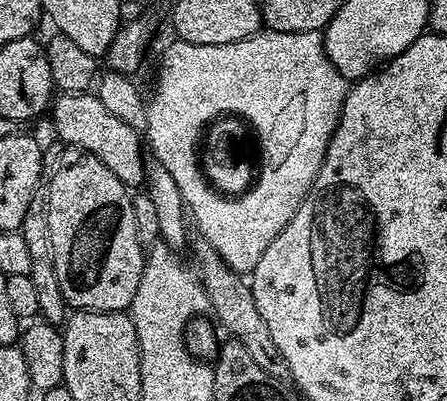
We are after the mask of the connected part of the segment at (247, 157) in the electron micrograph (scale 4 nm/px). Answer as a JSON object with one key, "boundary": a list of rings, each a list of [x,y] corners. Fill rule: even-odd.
{"boundary":[[[264,29],[245,40],[237,40],[233,44],[189,44],[171,40],[163,59],[159,62],[159,83],[155,86],[155,95],[149,98],[147,109],[147,129],[145,142],[150,153],[155,154],[165,169],[173,176],[173,181],[180,189],[181,196],[190,217],[195,217],[202,237],[219,253],[221,260],[229,264],[238,274],[247,276],[257,268],[257,260],[277,240],[277,236],[293,220],[297,208],[311,191],[313,180],[317,180],[317,172],[321,172],[321,164],[327,155],[333,132],[339,123],[341,108],[345,104],[345,96],[349,89],[348,79],[327,59],[323,47],[323,34],[313,32],[273,32]]]}

